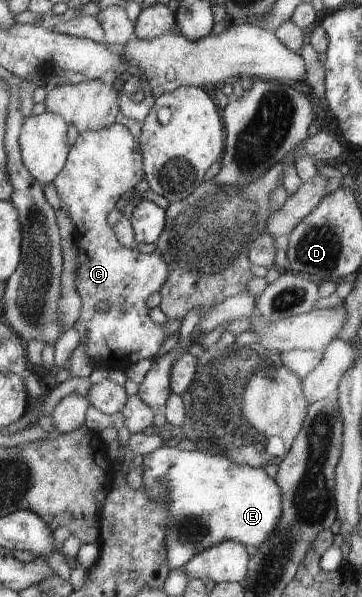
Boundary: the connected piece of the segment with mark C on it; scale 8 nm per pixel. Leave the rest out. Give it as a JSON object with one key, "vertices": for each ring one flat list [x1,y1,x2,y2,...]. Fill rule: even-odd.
{"vertices":[[117,124,100,131,89,131,89,129,81,131,70,149,64,170,52,182,57,188,62,207,65,207,65,211,76,226,79,255,77,255,75,286,82,300,82,309,74,328,81,336,80,343,87,343,85,353,89,360,96,364,97,369,104,366,107,369,118,368,125,371,142,359,153,359,159,353,166,337,179,335,181,329,181,319,179,321,168,320,167,327,165,327,165,325,154,323,147,315,150,309,147,303,148,298,153,293,159,292,169,277,168,262,159,253,145,253,144,255,138,250,121,246,115,231,106,222,109,212,117,205,117,199,121,199,123,193,133,189,143,179,145,179,144,157,140,143,135,141,135,137,131,135,127,127],[101,301,109,303,107,311,97,309]]}

